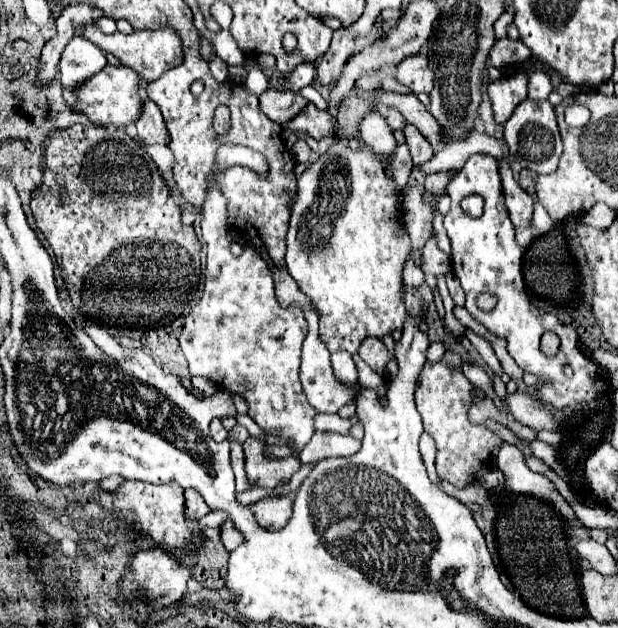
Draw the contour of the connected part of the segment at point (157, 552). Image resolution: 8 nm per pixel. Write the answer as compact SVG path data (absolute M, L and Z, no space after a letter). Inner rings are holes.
M151 548L151 550L143 550L133 556L131 566L125 570L125 576L119 584L119 588L125 596L133 594L137 590L139 596L149 598L149 604L153 608L161 608L161 606L169 606L171 602L177 602L185 596L189 578L191 578L191 572L189 572L187 562L183 562L181 558L171 558L167 554L167 550L163 550L163 548Z

